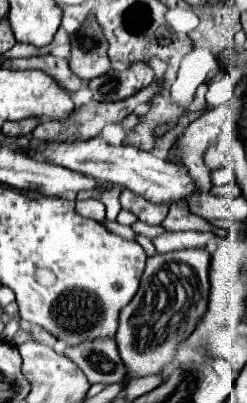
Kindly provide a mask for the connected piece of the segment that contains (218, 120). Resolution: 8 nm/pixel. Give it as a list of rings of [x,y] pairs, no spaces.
[[[218,106],[196,118],[188,124],[186,134],[176,142],[176,148],[180,148],[182,162],[188,168],[190,178],[202,192],[210,192],[210,170],[204,164],[204,152],[208,144],[220,134],[220,126],[226,122],[226,116],[230,116],[230,106]]]

